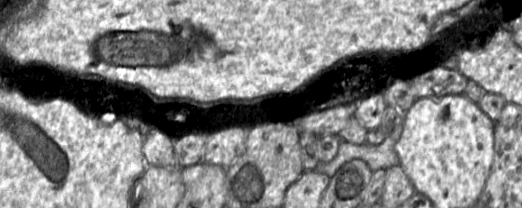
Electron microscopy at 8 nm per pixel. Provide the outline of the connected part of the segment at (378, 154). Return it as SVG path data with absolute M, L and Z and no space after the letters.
M399 123L379 145L352 144L342 140L337 155L330 162L319 164L316 170L331 178L345 163L353 159L364 161L373 172L400 165L399 157L395 152L395 144L402 131L403 123Z

